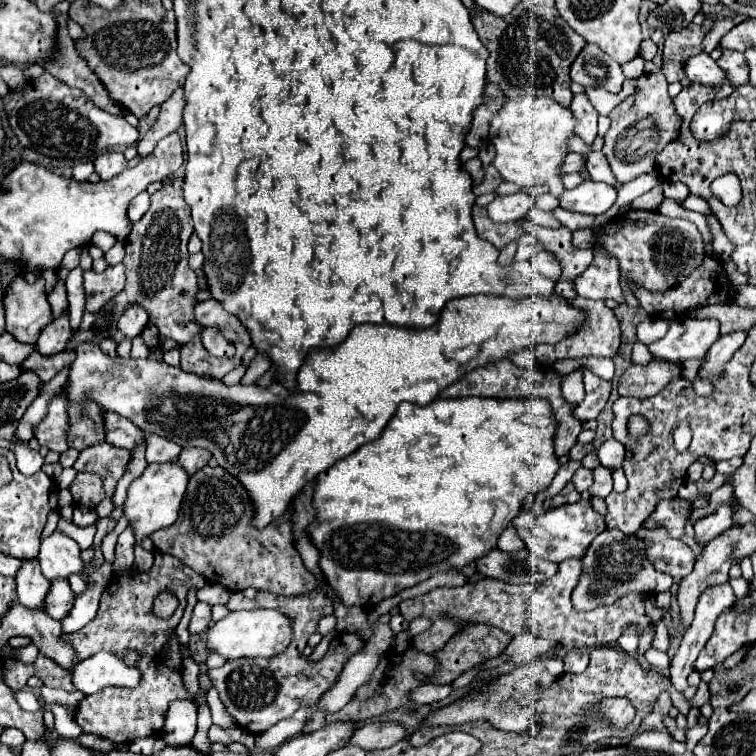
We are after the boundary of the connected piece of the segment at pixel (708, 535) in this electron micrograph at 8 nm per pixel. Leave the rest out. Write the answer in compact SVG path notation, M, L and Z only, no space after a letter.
M732 499L730 503L722 503L714 513L710 513L710 515L704 517L704 519L700 519L700 521L694 525L696 537L698 537L700 541L710 541L710 539L714 539L716 535L724 533L726 529L738 527L738 523L734 521L734 513L736 513L734 503L736 503L736 499Z

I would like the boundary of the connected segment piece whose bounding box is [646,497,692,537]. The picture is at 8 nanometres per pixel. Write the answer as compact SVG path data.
M668 499L658 503L658 507L654 509L654 513L650 515L650 519L646 523L662 523L664 527L668 527L670 535L674 537L682 537L684 535L684 527L686 527L686 517L692 511L692 501L688 499Z

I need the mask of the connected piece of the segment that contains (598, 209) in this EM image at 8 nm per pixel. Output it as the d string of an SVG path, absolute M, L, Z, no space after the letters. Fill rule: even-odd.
M588 179L576 189L564 191L560 197L560 207L584 215L602 215L614 205L614 201L616 201L614 187Z

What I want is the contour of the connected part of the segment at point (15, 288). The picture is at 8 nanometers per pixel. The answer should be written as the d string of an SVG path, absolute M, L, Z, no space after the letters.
M14 277L4 307L6 331L20 343L36 345L40 331L52 321L42 277L38 277L34 285L28 285L22 277Z

